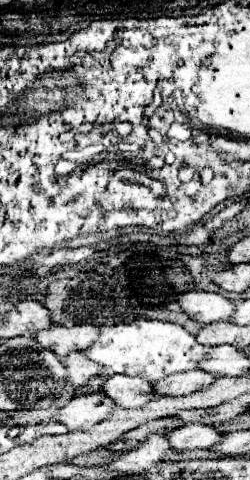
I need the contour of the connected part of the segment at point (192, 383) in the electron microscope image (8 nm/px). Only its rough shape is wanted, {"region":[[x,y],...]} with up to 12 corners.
{"region":[[188,370],[152,382],[160,396],[206,390],[214,374]]}

